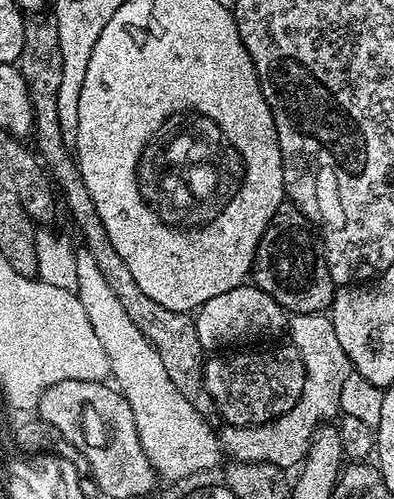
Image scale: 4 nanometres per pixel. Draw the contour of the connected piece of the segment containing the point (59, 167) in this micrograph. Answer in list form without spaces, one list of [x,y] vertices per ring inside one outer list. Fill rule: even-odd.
[[[51,17],[40,18],[37,22],[34,22],[34,20],[28,22],[26,44],[22,44],[22,56],[18,65],[22,80],[26,80],[26,88],[28,89],[30,104],[32,105],[31,137],[33,139],[36,138],[36,146],[34,145],[35,153],[38,155],[45,171],[50,175],[51,181],[58,187],[58,190],[58,185],[60,185],[60,190],[64,193],[64,202],[68,205],[68,210],[72,213],[72,218],[76,221],[76,226],[80,229],[81,236],[84,237],[82,246],[89,249],[91,255],[94,256],[99,271],[105,276],[107,283],[110,284],[110,288],[114,290],[115,296],[118,296],[122,302],[122,306],[125,308],[127,315],[130,316],[130,320],[137,325],[138,331],[157,350],[158,356],[162,358],[162,368],[166,368],[166,373],[170,376],[171,383],[174,384],[175,388],[178,388],[178,392],[194,406],[197,412],[205,416],[211,415],[214,410],[212,398],[204,390],[206,351],[199,344],[198,333],[195,332],[193,319],[188,314],[170,312],[170,308],[162,308],[160,304],[154,304],[150,300],[150,296],[146,296],[146,292],[142,292],[142,288],[138,288],[138,284],[134,284],[134,276],[130,276],[130,270],[126,268],[126,264],[122,264],[122,258],[118,256],[118,252],[114,252],[114,244],[110,244],[110,240],[106,236],[106,228],[94,208],[94,200],[90,200],[90,192],[86,192],[86,184],[82,184],[80,169],[76,166],[76,159],[73,151],[70,149],[69,139],[62,136],[62,124],[58,120],[58,87],[62,84],[62,52],[58,48],[58,28]]]

